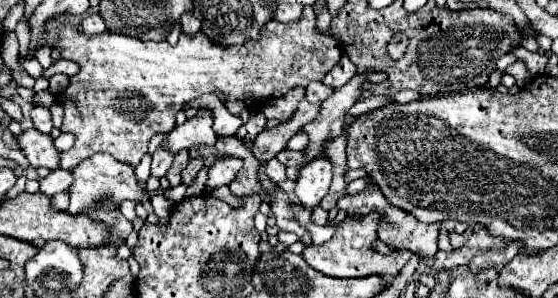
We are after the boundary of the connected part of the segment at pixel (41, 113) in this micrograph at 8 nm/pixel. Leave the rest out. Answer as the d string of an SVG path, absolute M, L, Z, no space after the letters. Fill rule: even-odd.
M34 106L32 112L30 112L30 116L32 116L32 122L34 122L36 130L40 130L44 134L50 134L50 130L52 130L52 116L50 116L48 108Z

